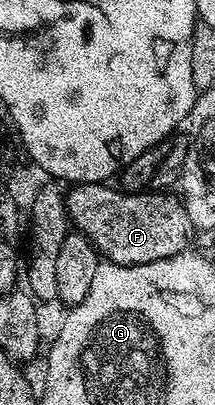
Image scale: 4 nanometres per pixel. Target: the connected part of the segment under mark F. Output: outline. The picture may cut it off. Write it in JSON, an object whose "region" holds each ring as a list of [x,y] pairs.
{"region":[[[106,182],[76,183],[66,192],[70,226],[91,240],[95,250],[108,263],[132,267],[171,259],[188,250],[187,234],[193,231],[187,208],[171,193],[124,193]]]}

